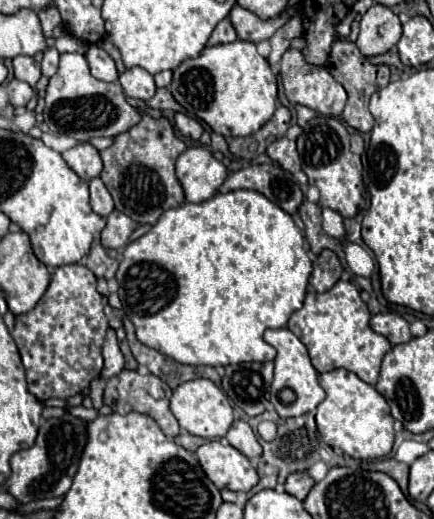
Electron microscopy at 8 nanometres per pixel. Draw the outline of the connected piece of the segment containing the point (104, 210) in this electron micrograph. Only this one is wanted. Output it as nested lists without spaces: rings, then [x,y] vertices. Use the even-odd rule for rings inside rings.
[[[93,178],[89,182],[89,192],[91,192],[91,206],[99,216],[109,216],[113,212],[113,198],[107,192],[105,184],[101,182],[101,178]]]

